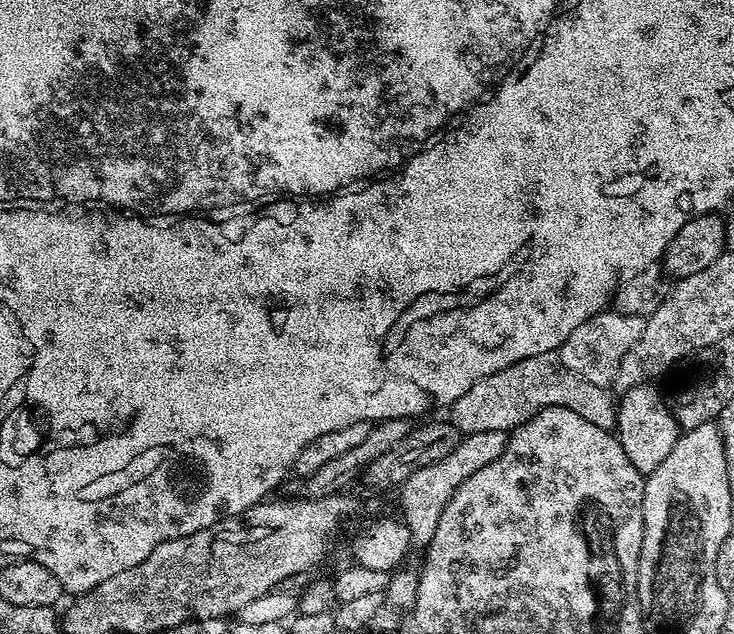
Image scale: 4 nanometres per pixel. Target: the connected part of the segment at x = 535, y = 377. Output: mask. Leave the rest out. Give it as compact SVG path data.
M557 351L547 352L524 358L497 374L479 379L449 407L448 419L464 436L489 430L510 432L518 425L525 424L533 414L542 409L562 406L573 410L586 421L610 430L616 425L618 407L610 395L612 394L609 389L596 386L594 382L586 382L585 379L562 367Z

